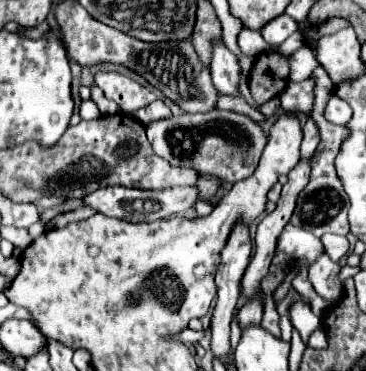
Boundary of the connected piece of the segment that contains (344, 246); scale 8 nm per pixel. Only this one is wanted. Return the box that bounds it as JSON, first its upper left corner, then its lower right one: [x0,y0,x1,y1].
[321,234,349,260]

